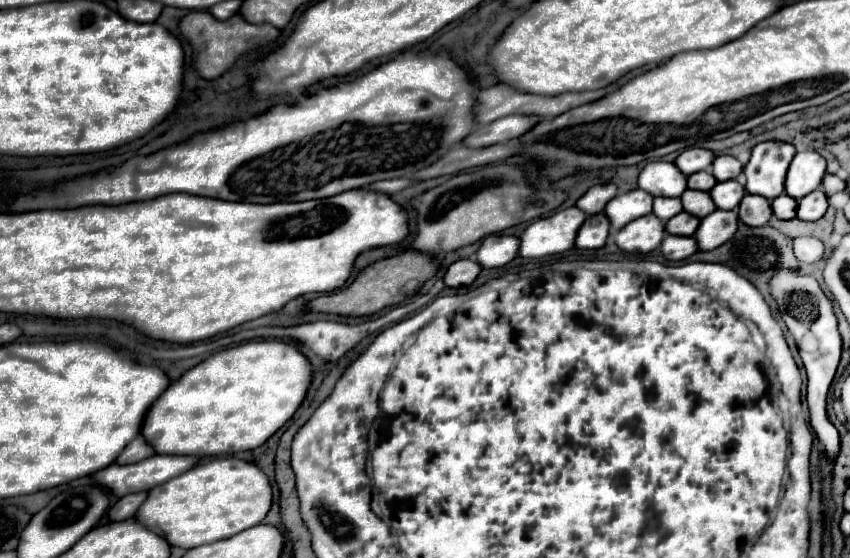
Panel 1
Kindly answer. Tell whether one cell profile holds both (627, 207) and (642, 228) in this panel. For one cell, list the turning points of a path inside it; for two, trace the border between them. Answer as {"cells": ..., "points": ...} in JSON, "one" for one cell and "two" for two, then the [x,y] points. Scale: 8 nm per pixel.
{"cells":"two","points":[[614,232],[622,230],[624,226],[627,226],[630,222],[633,222],[634,220],[641,218],[642,216],[647,216],[648,214],[653,213]]}

